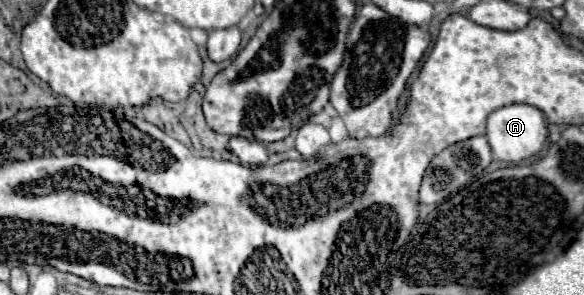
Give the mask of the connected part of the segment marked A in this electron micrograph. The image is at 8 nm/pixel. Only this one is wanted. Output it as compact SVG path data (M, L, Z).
M511 104L489 114L485 136L491 146L493 158L509 164L519 164L521 160L537 154L543 148L543 142L547 140L547 122L539 108L529 104Z

